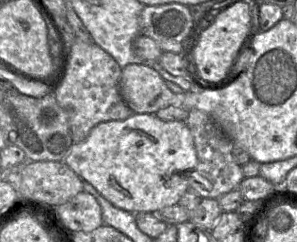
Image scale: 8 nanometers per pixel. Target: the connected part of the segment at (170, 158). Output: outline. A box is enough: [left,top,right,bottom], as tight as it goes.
[63,113,197,214]

